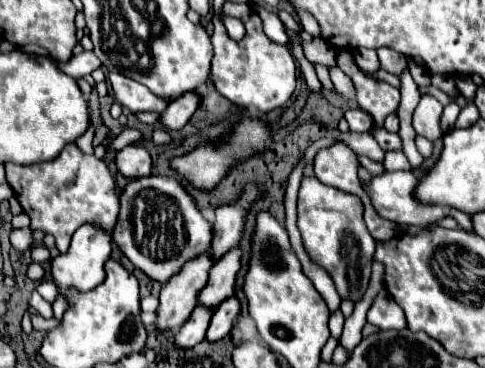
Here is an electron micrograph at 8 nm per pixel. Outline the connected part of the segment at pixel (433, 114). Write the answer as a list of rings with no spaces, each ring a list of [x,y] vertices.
[[[423,94],[421,96],[421,102],[413,114],[413,126],[415,126],[415,132],[419,136],[425,136],[429,140],[437,140],[443,136],[443,130],[441,130],[441,112],[443,112],[443,106],[441,102],[437,102],[433,96],[427,96]]]

